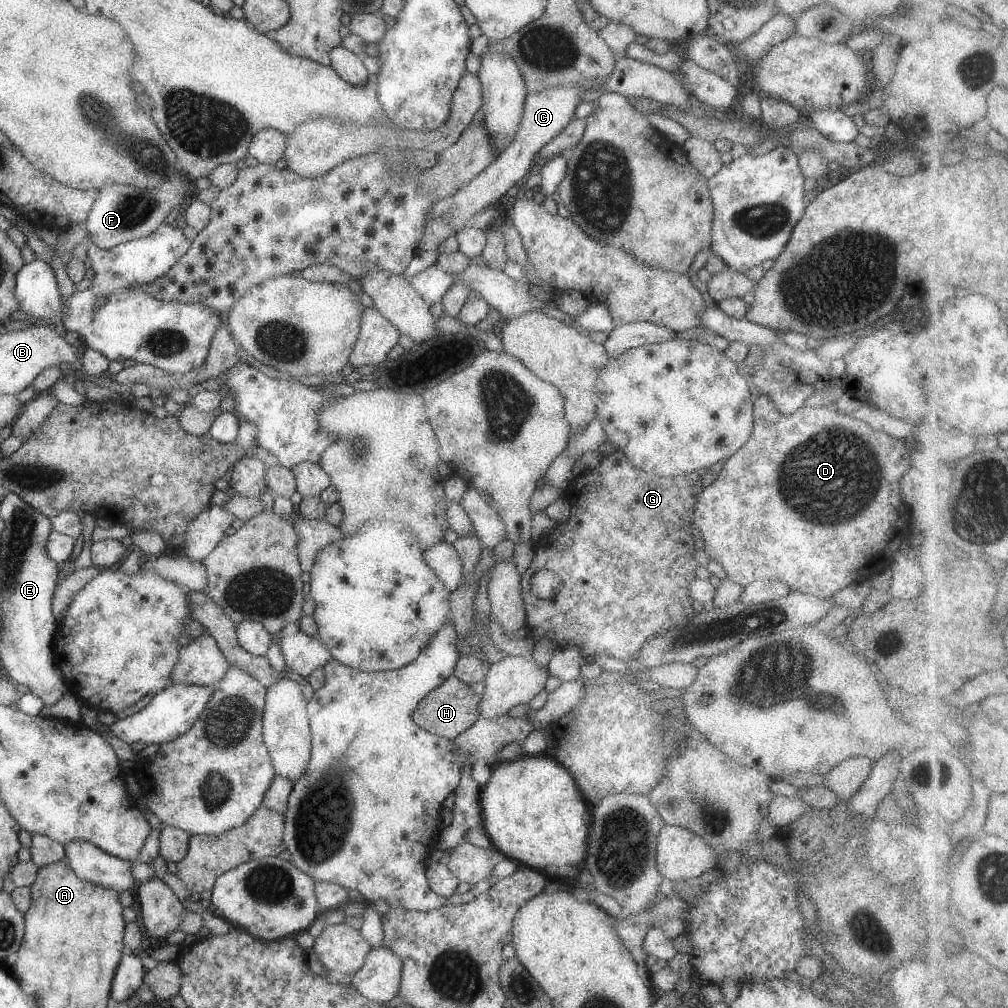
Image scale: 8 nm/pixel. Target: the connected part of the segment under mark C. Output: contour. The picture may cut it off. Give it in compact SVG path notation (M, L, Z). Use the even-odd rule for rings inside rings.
M553 88L553 90L543 90L539 94L525 94L521 120L517 124L513 140L484 170L481 170L466 186L459 188L451 196L453 206L447 214L443 214L443 221L455 231L461 228L462 224L467 222L473 214L505 199L507 190L522 183L527 176L528 168L533 164L541 146L557 136L574 118L574 114L580 114L581 92L583 88Z

